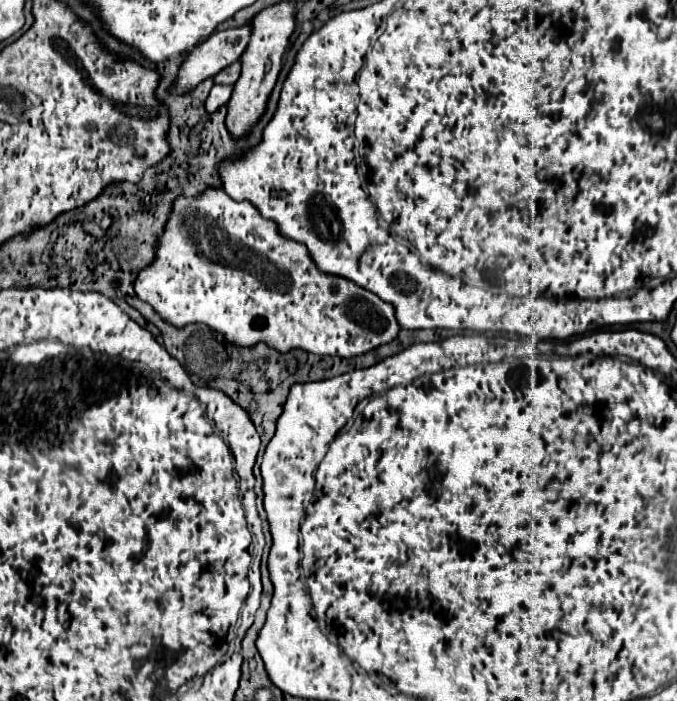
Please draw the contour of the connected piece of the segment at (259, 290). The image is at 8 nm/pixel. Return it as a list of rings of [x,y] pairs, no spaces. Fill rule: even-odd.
[[[207,186],[197,196],[175,198],[173,212],[157,240],[155,260],[137,274],[135,294],[147,302],[163,322],[175,328],[205,324],[223,334],[233,346],[253,348],[263,342],[283,354],[299,348],[319,356],[353,358],[391,342],[399,332],[391,304],[347,278],[319,270],[307,246],[283,236],[277,224],[263,218],[249,200],[235,202],[223,188],[213,186]]]

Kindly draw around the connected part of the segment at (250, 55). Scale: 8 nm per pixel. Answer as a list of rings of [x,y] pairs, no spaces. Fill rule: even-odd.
[[[279,2],[263,12],[259,12],[251,22],[251,40],[241,54],[241,76],[233,86],[233,94],[227,102],[227,128],[233,136],[243,136],[251,130],[257,118],[263,114],[267,98],[275,86],[281,70],[281,58],[287,48],[287,40],[295,30],[295,2]]]

